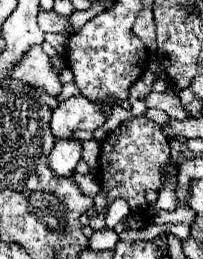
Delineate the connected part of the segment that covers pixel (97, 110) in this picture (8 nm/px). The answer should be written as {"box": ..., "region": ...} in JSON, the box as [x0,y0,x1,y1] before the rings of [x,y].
{"box":[50,95,116,139],"region":[[[76,95],[76,97],[62,101],[52,111],[50,127],[52,127],[54,137],[56,139],[66,139],[66,137],[70,139],[72,131],[76,131],[76,129],[96,131],[106,121],[106,115],[104,115],[106,105],[116,105],[116,99],[90,101],[84,95]]]}

